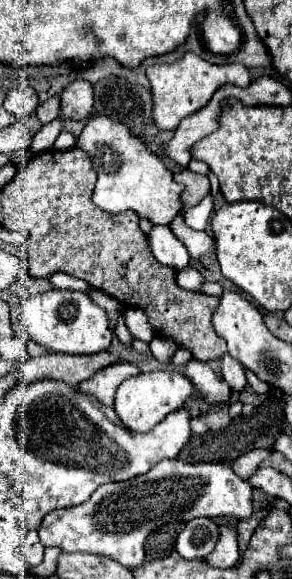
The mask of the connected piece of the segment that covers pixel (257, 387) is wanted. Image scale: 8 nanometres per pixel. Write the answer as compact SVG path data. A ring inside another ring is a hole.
M245 371L245 377L247 377L247 383L251 385L251 389L255 393L267 393L269 391L269 385L265 381L261 381L253 371Z

